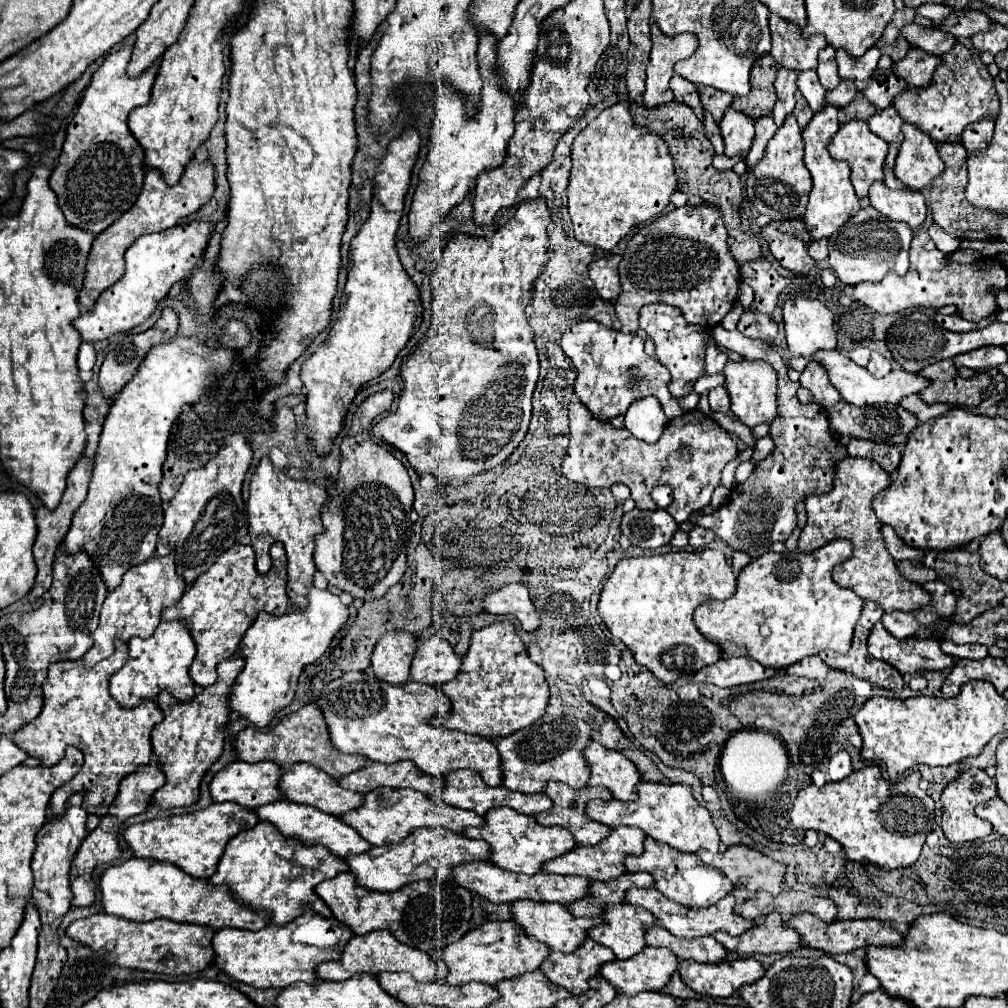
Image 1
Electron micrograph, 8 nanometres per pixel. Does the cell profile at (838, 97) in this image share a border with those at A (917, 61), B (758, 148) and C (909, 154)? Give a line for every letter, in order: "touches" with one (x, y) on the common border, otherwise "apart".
A: apart
B: apart
C: apart

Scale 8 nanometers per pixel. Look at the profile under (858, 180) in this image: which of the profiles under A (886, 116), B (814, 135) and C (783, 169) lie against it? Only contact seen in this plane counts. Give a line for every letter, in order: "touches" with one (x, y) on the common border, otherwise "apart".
A: touches (876, 133)
B: touches (843, 161)
C: apart

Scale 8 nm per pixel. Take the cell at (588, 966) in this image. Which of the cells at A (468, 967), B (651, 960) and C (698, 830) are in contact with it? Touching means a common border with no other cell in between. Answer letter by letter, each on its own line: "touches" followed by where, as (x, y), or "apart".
A: touches (544, 959)
B: touches (606, 963)
C: apart

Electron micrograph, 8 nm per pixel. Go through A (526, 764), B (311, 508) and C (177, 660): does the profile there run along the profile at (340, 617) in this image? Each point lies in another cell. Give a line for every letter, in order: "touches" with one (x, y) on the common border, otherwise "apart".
A: apart
B: touches (307, 601)
C: apart

